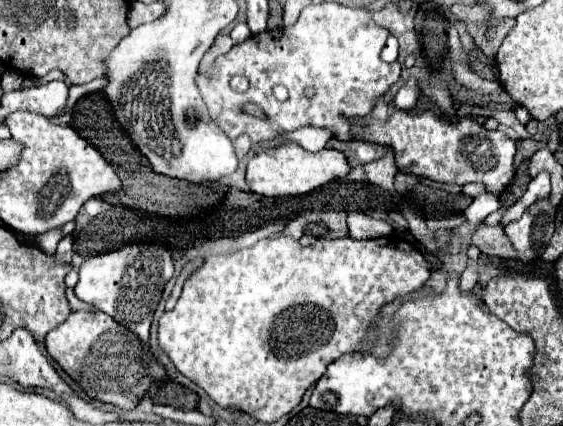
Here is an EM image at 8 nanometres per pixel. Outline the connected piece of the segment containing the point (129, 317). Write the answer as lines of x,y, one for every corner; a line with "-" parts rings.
130,244
112,252
88,258
80,266
80,280
74,288
76,296
98,310
112,314
112,318
140,336
148,348
148,330
154,310
160,302
166,282
174,274
172,252
162,244

